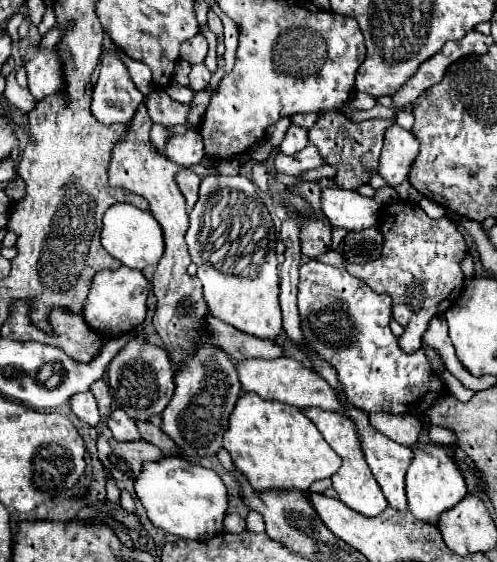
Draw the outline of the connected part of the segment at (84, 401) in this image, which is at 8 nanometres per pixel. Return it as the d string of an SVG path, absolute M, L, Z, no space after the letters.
M85 392L85 394L75 394L71 400L71 410L77 414L79 420L91 424L91 426L97 426L99 424L99 408L97 408L97 402L95 402L95 396L91 392Z

